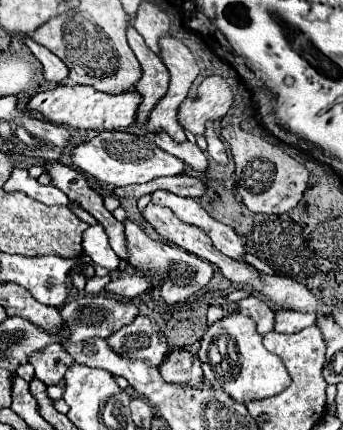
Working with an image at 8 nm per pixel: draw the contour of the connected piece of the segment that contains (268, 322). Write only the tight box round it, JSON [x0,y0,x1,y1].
[239,297,275,335]

